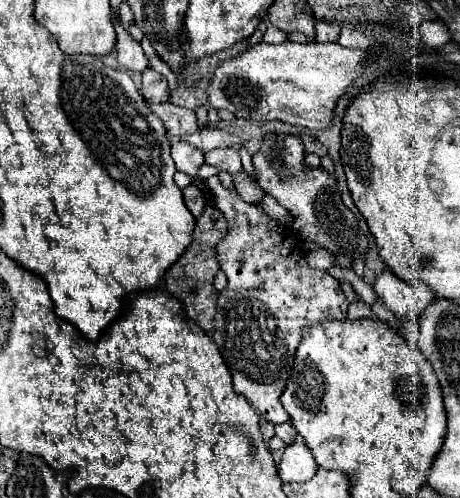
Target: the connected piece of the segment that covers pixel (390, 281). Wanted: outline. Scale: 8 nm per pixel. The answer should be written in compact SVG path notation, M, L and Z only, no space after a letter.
M388 268L376 278L374 290L388 310L396 316L406 316L412 322L418 322L420 314L434 298L434 292L426 284L402 282L398 276L392 276Z

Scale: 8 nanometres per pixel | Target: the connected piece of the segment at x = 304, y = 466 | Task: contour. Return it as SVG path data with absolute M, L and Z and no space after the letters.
M302 440L288 444L278 464L278 476L282 482L306 482L316 474L316 470L318 466L314 462L314 456Z

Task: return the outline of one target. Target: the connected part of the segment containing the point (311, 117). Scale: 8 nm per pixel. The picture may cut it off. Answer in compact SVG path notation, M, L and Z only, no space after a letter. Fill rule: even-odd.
M258 42L218 64L206 88L210 112L214 114L224 108L236 118L256 122L282 120L312 130L324 130L330 126L336 100L356 80L356 72L364 58L364 50L350 50L338 42Z

